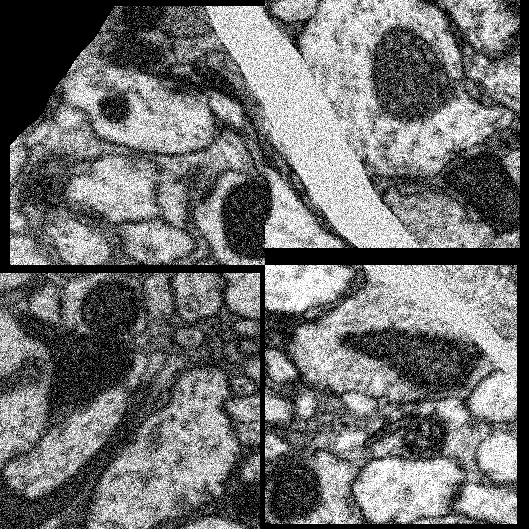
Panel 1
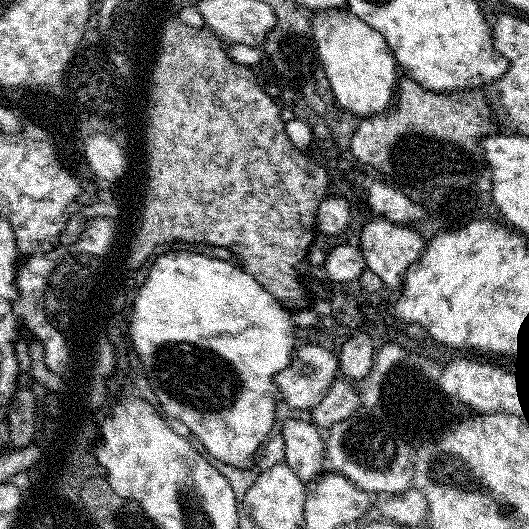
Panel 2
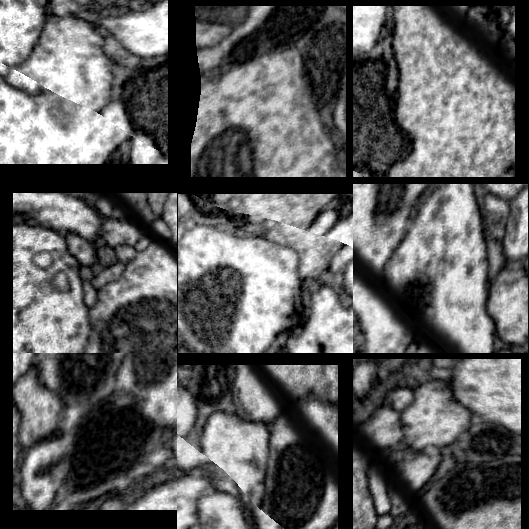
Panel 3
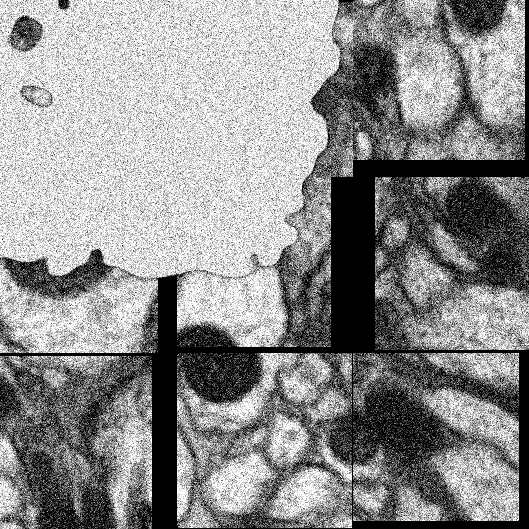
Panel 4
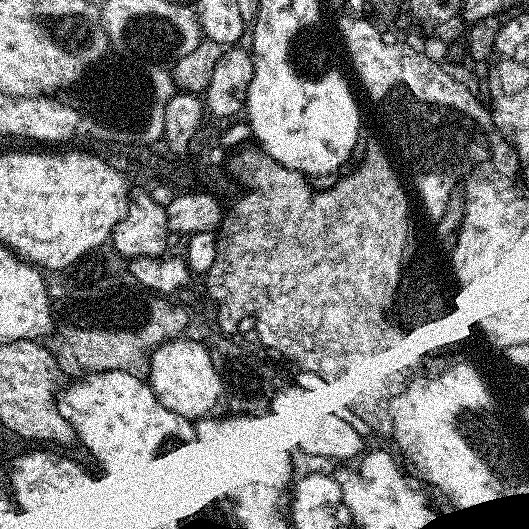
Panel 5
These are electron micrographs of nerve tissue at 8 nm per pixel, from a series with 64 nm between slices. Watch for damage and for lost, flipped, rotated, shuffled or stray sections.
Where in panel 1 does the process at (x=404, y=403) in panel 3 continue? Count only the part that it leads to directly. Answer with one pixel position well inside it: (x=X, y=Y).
(x=241, y=386)

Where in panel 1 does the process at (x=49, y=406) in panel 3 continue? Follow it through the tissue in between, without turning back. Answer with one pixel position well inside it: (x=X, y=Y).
(x=156, y=300)

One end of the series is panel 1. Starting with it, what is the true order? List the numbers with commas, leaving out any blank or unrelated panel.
1, 4, 2, 5, 3

